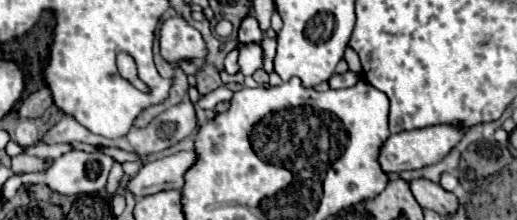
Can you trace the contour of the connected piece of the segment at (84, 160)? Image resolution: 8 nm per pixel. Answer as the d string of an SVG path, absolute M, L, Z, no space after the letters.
M72 150L54 160L50 170L42 172L42 176L46 176L42 182L66 196L92 194L104 188L114 162L116 160L104 152L88 154Z

